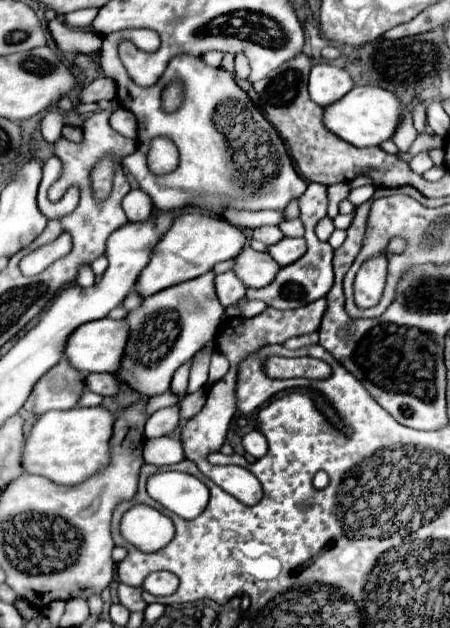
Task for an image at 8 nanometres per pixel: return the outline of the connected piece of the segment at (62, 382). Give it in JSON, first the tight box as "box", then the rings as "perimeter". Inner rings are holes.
{"box":[25,359,85,415],"perimeter":[[[65,359],[45,373],[33,387],[25,409],[43,415],[51,409],[73,409],[85,391],[85,373],[73,369]]]}

